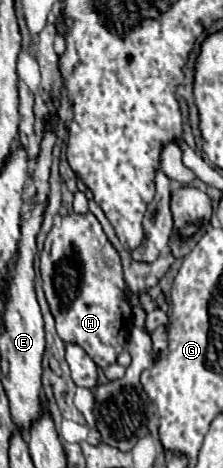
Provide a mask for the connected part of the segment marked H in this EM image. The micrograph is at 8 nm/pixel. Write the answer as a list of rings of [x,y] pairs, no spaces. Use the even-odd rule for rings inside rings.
[[[88,211],[84,215],[70,213],[60,217],[60,221],[52,227],[44,241],[44,249],[40,253],[40,273],[44,281],[44,293],[46,301],[50,305],[52,317],[56,321],[56,331],[62,337],[64,343],[78,343],[90,359],[98,367],[106,367],[116,361],[118,353],[126,345],[126,337],[130,333],[130,319],[132,319],[132,307],[128,303],[128,285],[122,275],[122,263],[120,255],[114,249],[114,245],[108,241],[106,233],[102,231],[102,225],[98,219]]]

